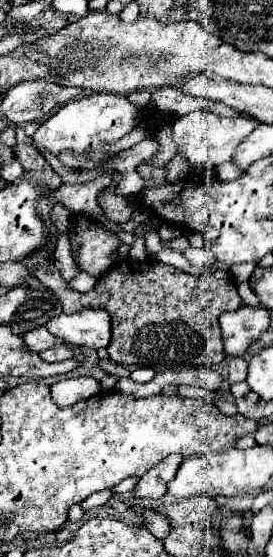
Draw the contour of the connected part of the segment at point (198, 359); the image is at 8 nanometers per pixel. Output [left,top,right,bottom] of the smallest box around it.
[36,259,242,371]

